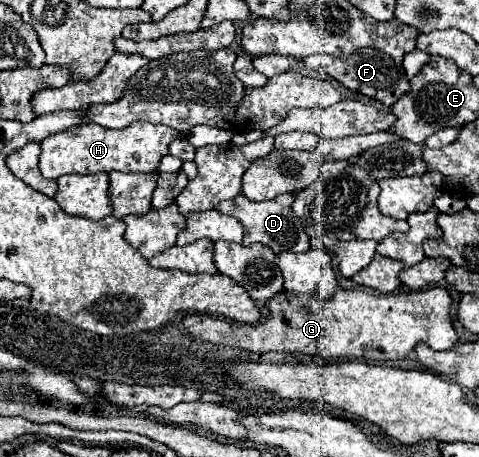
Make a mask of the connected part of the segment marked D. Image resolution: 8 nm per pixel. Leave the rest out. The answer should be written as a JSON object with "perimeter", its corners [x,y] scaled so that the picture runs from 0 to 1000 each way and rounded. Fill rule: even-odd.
{"perimeter":[[[595,422],[582,427],[566,440],[545,440],[545,444],[528,444],[520,440],[511,427],[495,427],[482,440],[461,440],[461,449],[453,449],[453,462],[470,466],[470,470],[486,470],[491,479],[499,479],[511,497],[511,536],[524,532],[549,532],[557,540],[566,540],[574,554],[591,554],[591,549],[612,549],[612,554],[628,554],[645,545],[645,519],[628,492],[628,484],[620,479],[620,470],[608,462],[612,449],[612,427]]]}

